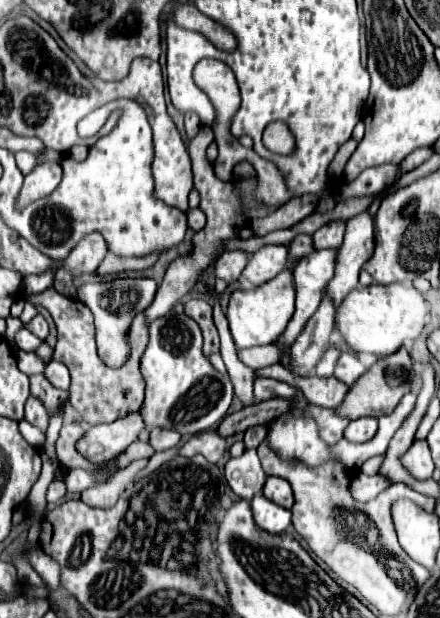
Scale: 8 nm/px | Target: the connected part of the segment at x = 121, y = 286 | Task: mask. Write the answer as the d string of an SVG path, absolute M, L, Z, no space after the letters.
M122 278L108 284L86 284L78 288L78 300L84 302L94 318L96 318L96 344L98 344L98 356L106 366L120 368L126 364L130 356L130 340L128 340L128 328L138 312L144 312L156 294L156 282L150 278Z

